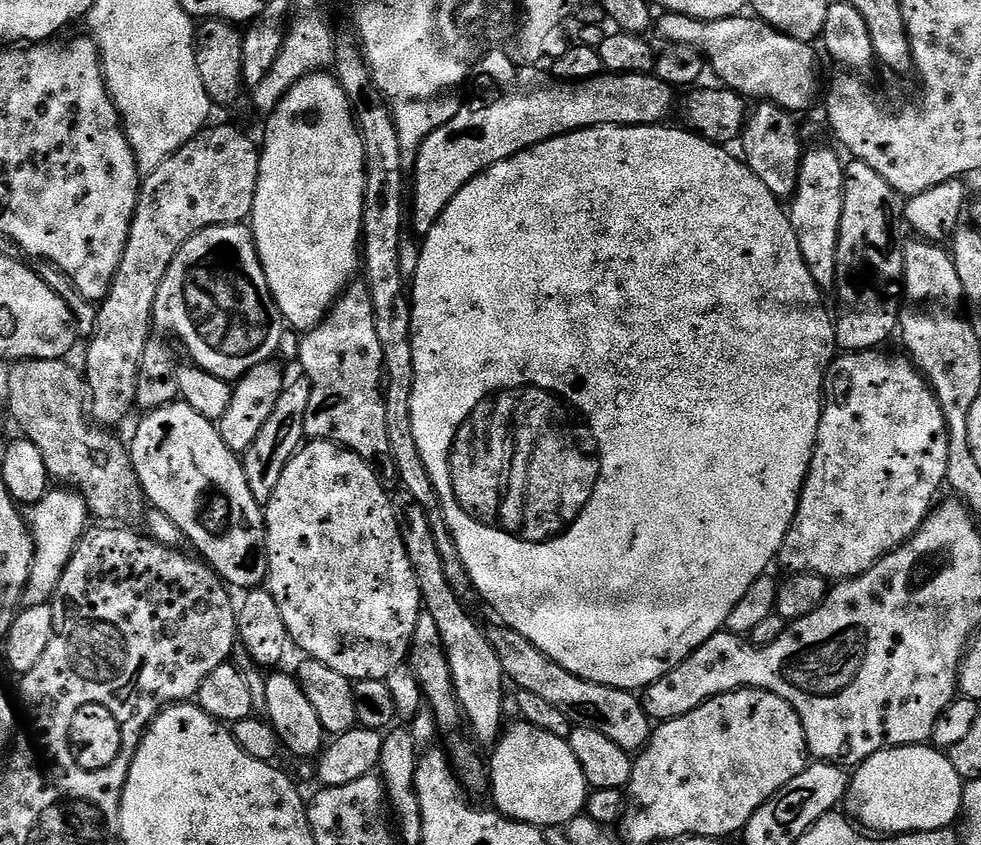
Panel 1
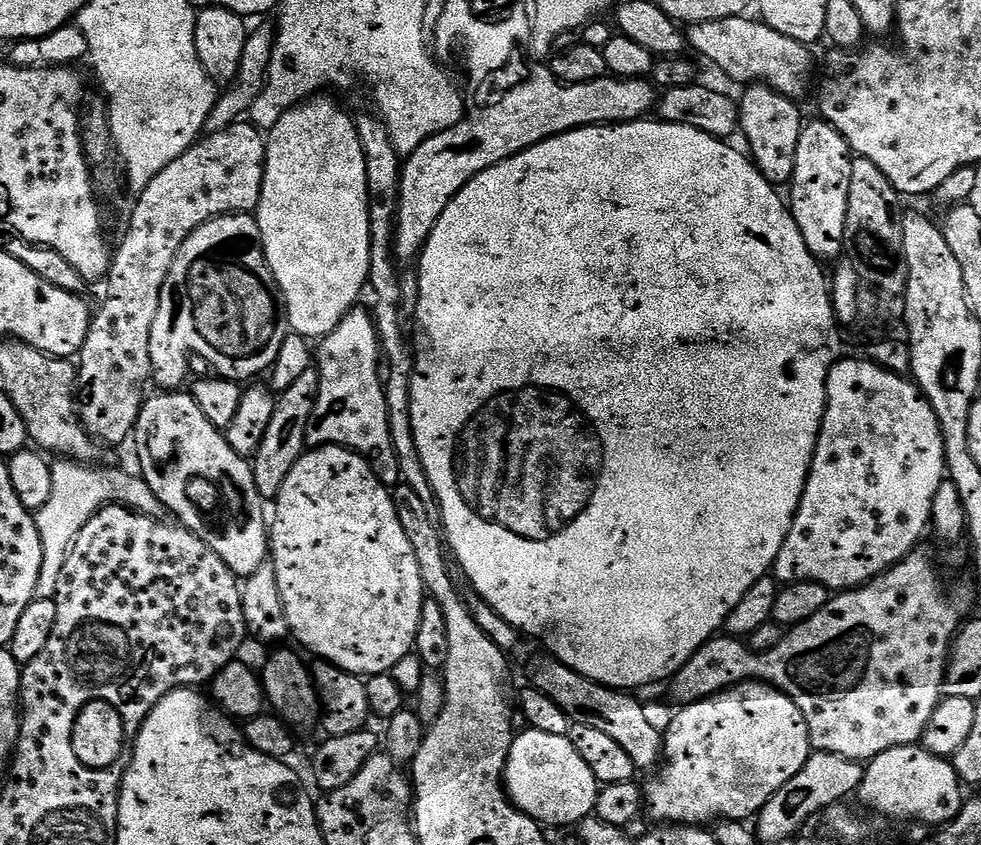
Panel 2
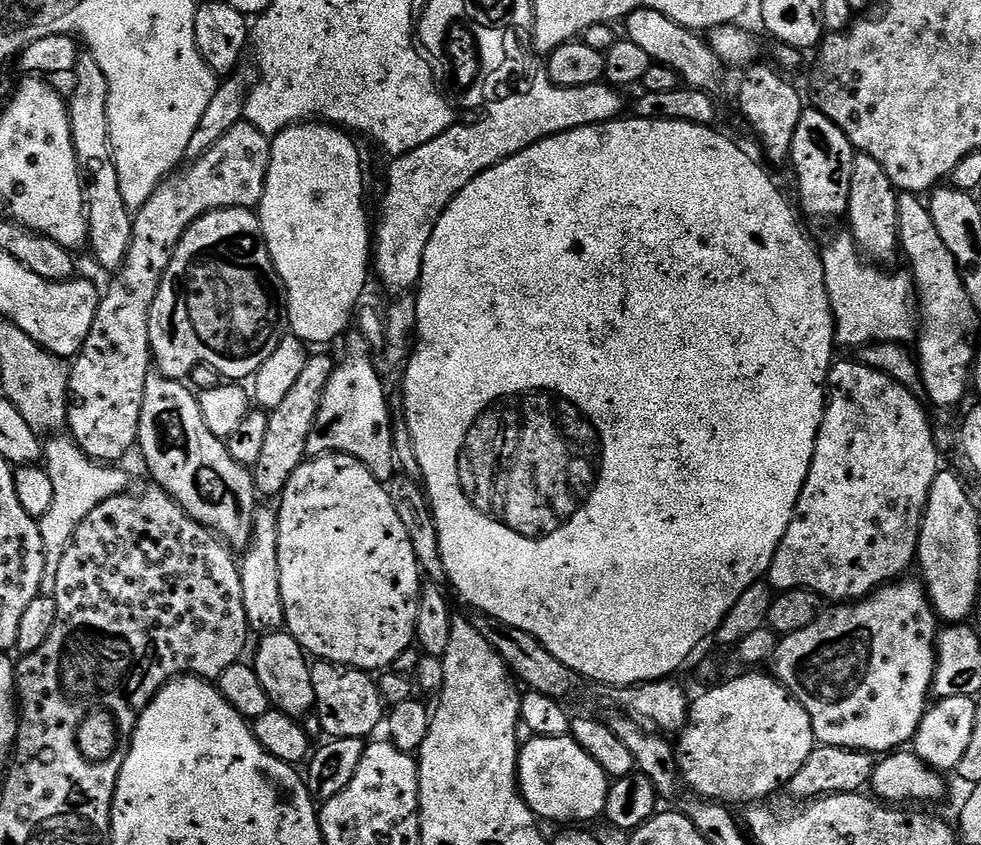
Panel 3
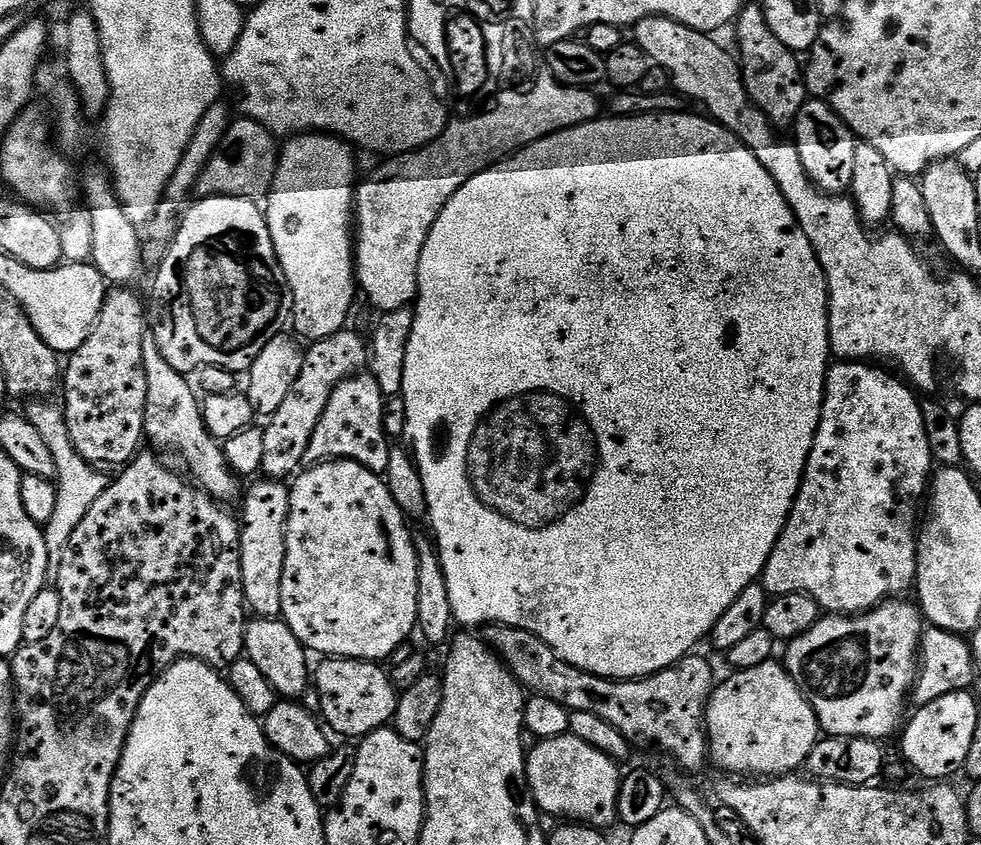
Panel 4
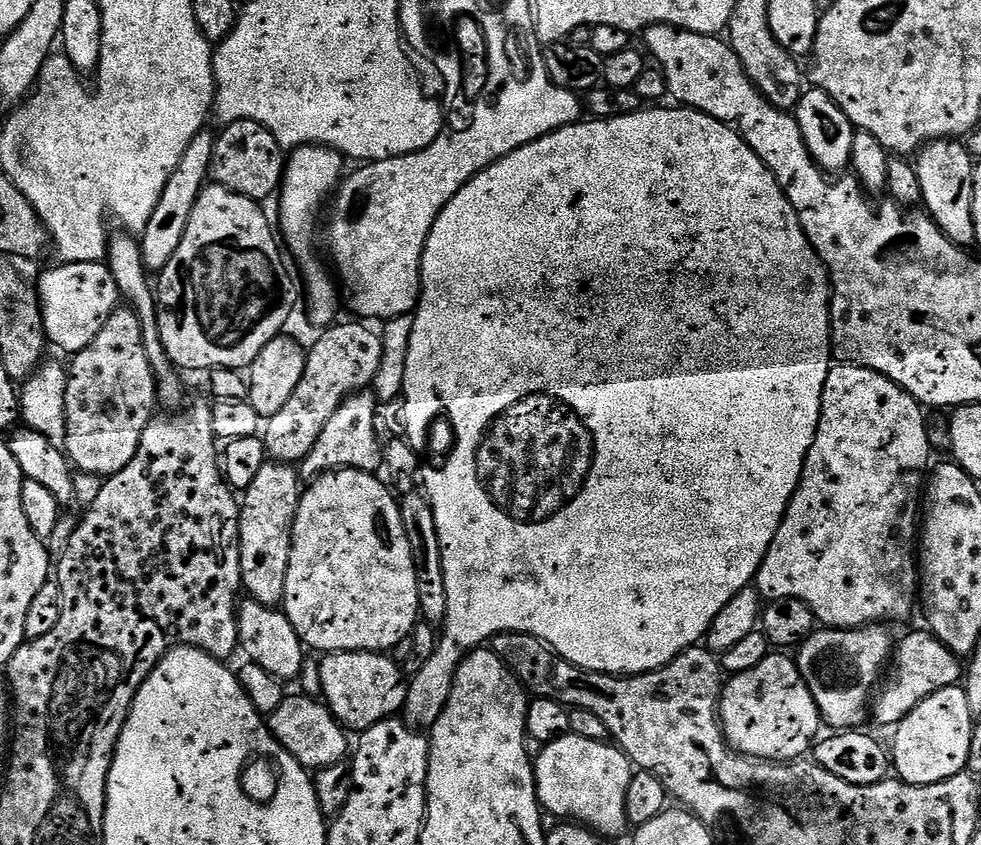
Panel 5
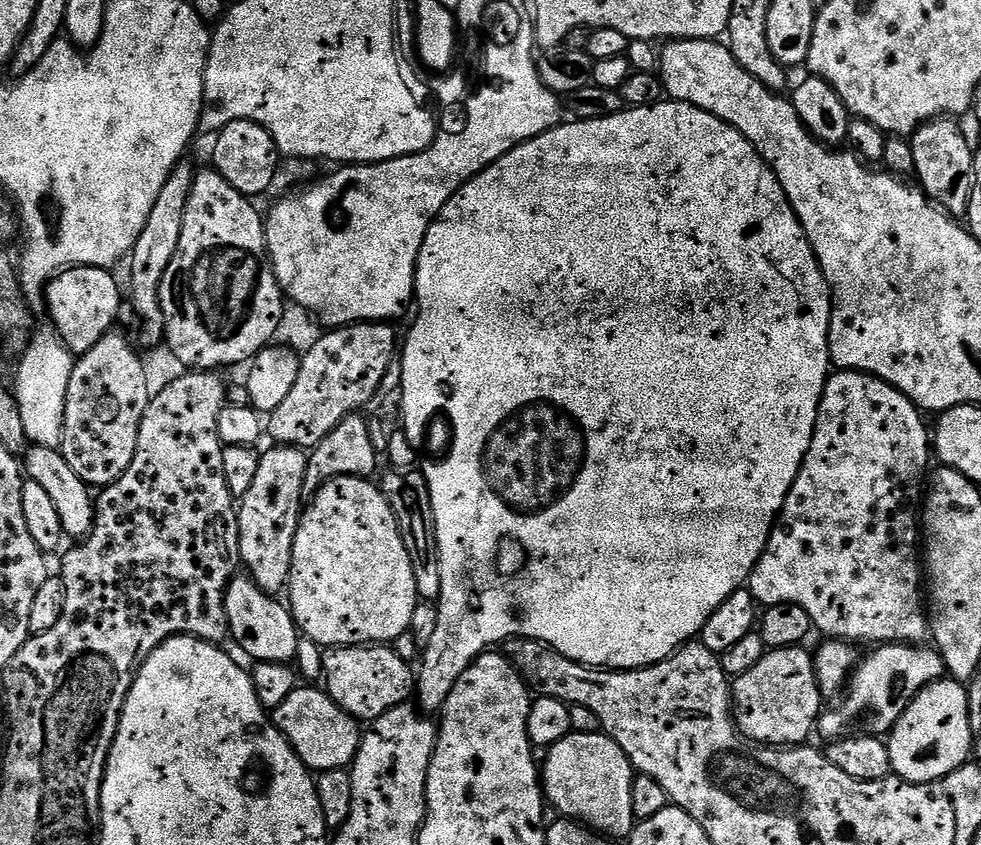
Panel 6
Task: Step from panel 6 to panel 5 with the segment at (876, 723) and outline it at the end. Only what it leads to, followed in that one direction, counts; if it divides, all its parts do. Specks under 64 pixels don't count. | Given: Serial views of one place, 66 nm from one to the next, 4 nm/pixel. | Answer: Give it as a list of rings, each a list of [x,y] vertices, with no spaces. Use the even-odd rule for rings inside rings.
[[[921,630],[910,633],[901,644],[899,641],[894,650],[894,663],[890,668],[890,676],[891,672],[892,681],[888,685],[885,683],[875,697],[874,720],[876,716],[878,723],[895,726],[902,723],[906,714],[910,714],[910,710],[918,706],[918,702],[930,698],[930,694],[957,687],[962,680],[962,660],[938,637],[927,630]]]

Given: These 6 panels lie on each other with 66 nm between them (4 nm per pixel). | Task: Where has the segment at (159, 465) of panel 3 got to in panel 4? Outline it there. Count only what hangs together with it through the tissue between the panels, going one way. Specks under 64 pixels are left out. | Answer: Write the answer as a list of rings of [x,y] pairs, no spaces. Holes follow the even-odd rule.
[[[146,328],[142,338],[142,354],[144,355],[144,369],[146,370],[146,414],[144,415],[144,434],[147,443],[152,443],[153,449],[169,448],[172,452],[181,452],[184,460],[188,463],[188,468],[192,471],[191,479],[203,491],[207,492],[211,499],[217,502],[228,502],[224,500],[232,500],[241,495],[241,481],[235,472],[228,467],[224,459],[223,447],[206,430],[204,425],[204,413],[202,411],[201,401],[196,400],[196,396],[192,393],[192,388],[187,384],[185,373],[174,370],[174,366],[170,366],[170,362],[166,362],[166,358],[162,358],[162,350],[158,350],[156,345],[156,335],[150,328]]]

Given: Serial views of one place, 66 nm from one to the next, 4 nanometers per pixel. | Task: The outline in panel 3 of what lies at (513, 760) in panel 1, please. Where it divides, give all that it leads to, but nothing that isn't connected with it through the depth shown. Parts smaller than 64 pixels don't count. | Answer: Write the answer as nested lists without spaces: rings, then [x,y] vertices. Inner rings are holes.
[[[571,735],[525,739],[520,750],[520,761],[516,764],[516,775],[520,777],[520,792],[524,800],[541,821],[553,820],[560,824],[556,826],[568,826],[573,822],[584,826],[589,823],[587,820],[599,821],[603,817],[610,778]]]

